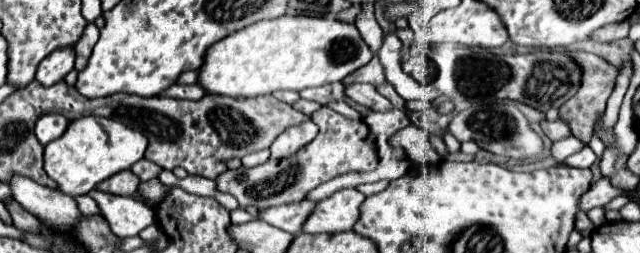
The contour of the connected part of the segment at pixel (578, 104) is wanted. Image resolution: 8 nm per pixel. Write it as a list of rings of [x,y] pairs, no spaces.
[[[575,51],[571,53],[579,59],[579,65],[583,67],[583,83],[581,83],[581,89],[575,93],[575,97],[571,97],[561,109],[559,109],[559,115],[563,119],[567,119],[567,123],[571,123],[571,133],[575,137],[579,137],[581,141],[589,143],[591,135],[593,135],[593,125],[597,121],[597,117],[605,111],[605,103],[615,87],[615,79],[619,75],[619,67],[611,65],[609,61],[605,61],[603,57],[599,55],[593,55],[593,53],[583,53],[583,51]]]

